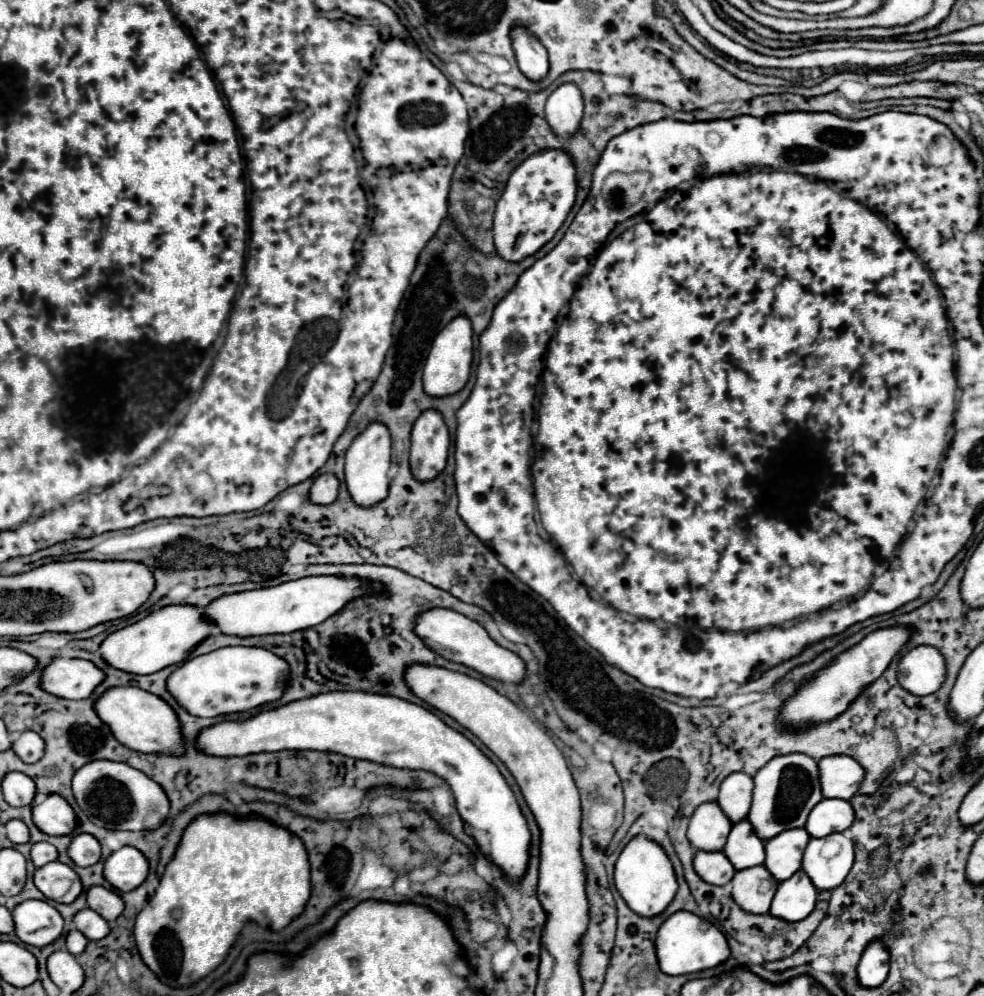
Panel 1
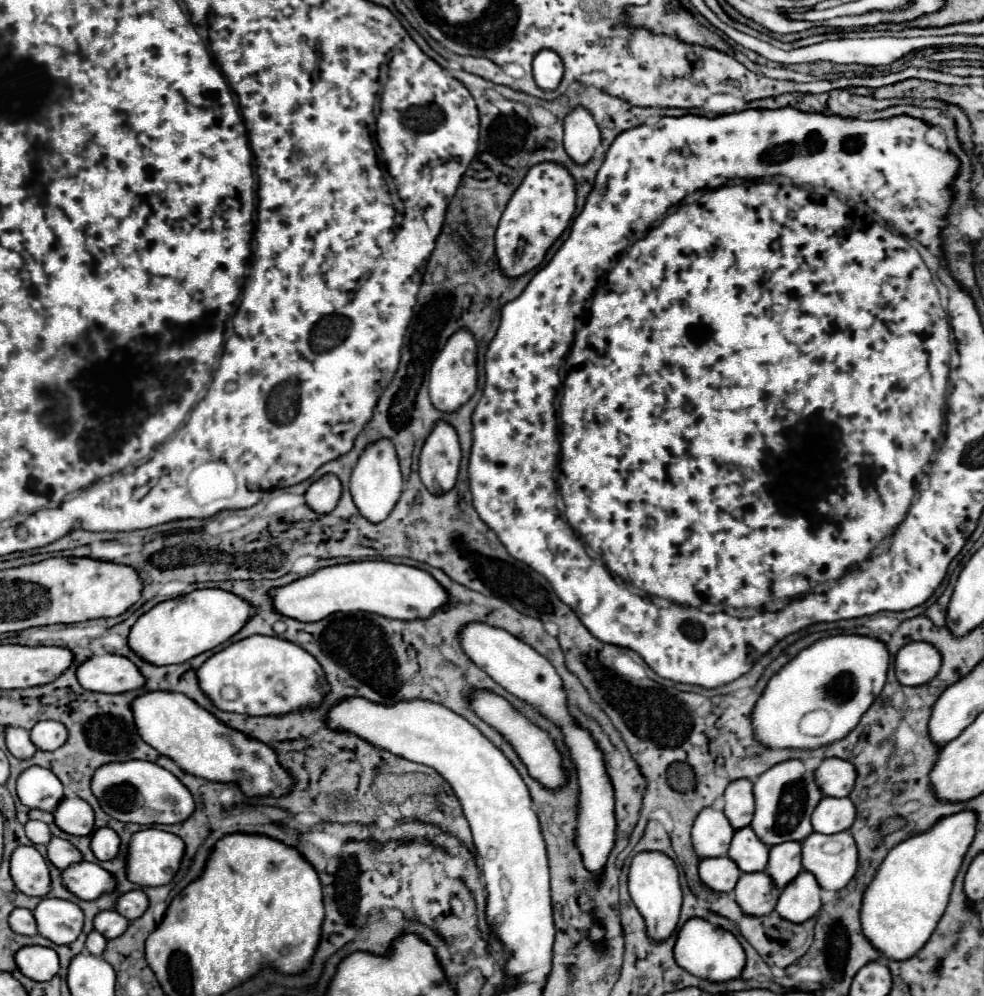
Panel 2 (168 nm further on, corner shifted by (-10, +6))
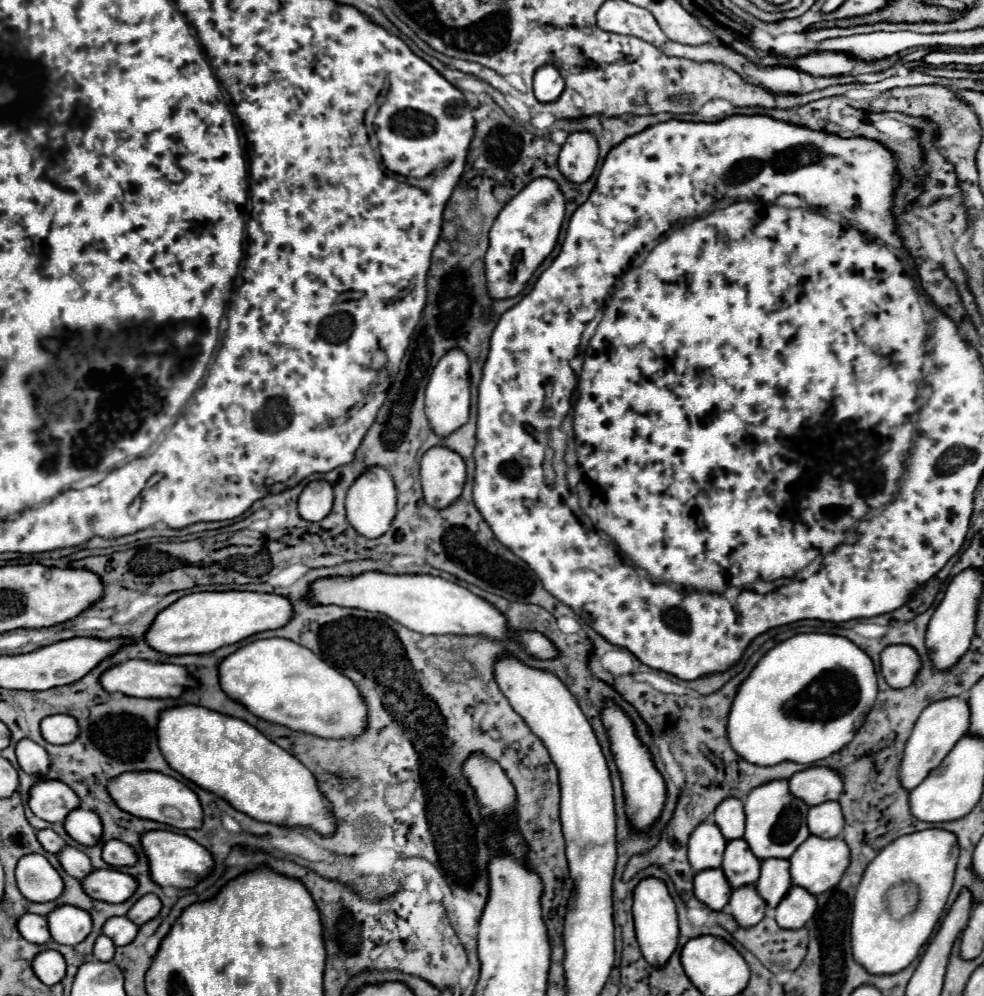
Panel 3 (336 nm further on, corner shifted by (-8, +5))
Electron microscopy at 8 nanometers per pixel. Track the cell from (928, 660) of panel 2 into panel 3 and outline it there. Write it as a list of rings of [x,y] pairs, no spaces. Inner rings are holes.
[[[888,646],[880,654],[880,672],[890,688],[906,688],[920,670],[920,658],[912,646]]]

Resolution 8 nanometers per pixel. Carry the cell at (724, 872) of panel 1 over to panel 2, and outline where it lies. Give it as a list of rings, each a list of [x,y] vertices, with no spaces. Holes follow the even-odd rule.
[[[706,857],[700,861],[700,879],[718,893],[734,889],[740,877],[738,865],[730,857]]]

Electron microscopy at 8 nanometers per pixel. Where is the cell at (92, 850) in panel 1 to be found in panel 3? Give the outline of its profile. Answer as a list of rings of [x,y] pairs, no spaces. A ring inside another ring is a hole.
[[[108,840],[102,846],[102,858],[104,858],[104,862],[108,862],[110,866],[116,866],[116,868],[134,866],[138,862],[138,856],[132,850],[132,846],[128,846],[120,840]]]

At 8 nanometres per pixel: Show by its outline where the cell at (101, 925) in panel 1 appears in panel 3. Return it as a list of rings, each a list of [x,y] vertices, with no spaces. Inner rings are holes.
[[[116,916],[104,924],[104,934],[112,938],[116,946],[126,946],[136,938],[138,926],[132,924],[132,920],[128,920],[126,916]]]

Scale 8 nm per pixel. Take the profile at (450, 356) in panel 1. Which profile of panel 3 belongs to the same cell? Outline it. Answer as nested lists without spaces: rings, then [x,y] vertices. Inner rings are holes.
[[[450,350],[434,368],[428,388],[426,388],[426,418],[430,420],[432,430],[446,438],[456,428],[468,422],[468,410],[470,410],[470,362],[468,356],[460,350]]]

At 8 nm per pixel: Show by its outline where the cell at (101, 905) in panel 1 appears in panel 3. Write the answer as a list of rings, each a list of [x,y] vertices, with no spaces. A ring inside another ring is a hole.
[[[146,894],[146,896],[142,896],[142,898],[132,906],[132,910],[128,912],[128,918],[130,918],[134,924],[142,926],[142,924],[146,924],[148,920],[156,918],[158,912],[160,912],[160,908],[162,908],[160,898],[158,898],[156,894]]]

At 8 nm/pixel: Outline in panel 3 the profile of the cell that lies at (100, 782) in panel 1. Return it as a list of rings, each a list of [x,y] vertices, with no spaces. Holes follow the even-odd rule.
[[[126,772],[110,782],[108,792],[124,812],[130,812],[138,818],[164,822],[164,824],[170,824],[170,826],[176,826],[182,830],[202,826],[204,812],[202,812],[202,806],[200,806],[196,792],[172,776],[166,776],[160,772]],[[164,808],[174,808],[178,812],[178,816],[166,814]]]

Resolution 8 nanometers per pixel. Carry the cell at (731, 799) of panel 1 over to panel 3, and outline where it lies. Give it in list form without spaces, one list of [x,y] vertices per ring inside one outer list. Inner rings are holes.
[[[726,798],[714,812],[714,822],[718,824],[724,840],[736,840],[744,836],[744,806],[738,798]]]

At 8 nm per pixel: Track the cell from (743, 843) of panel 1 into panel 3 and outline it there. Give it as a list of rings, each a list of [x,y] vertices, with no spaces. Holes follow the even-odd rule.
[[[730,840],[726,844],[720,868],[732,888],[740,888],[744,884],[756,884],[760,876],[760,860],[750,852],[744,840]]]

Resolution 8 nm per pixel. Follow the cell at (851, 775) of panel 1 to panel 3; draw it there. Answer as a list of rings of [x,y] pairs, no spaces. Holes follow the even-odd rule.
[[[812,766],[796,772],[788,780],[788,788],[792,796],[804,800],[808,806],[816,806],[828,800],[838,800],[838,796],[842,794],[842,780],[830,768]]]

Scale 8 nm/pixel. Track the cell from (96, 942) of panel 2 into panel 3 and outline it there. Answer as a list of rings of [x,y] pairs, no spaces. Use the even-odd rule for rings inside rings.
[[[98,936],[98,940],[96,940],[96,944],[94,944],[94,956],[96,956],[96,960],[100,960],[100,962],[110,962],[112,958],[114,958],[114,952],[116,952],[116,946],[114,946],[114,942],[108,938],[108,936]]]

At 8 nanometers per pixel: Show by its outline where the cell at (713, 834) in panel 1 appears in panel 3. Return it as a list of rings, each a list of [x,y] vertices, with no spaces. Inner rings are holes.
[[[702,822],[690,836],[688,860],[696,872],[718,868],[722,864],[722,854],[726,840],[714,822]]]

